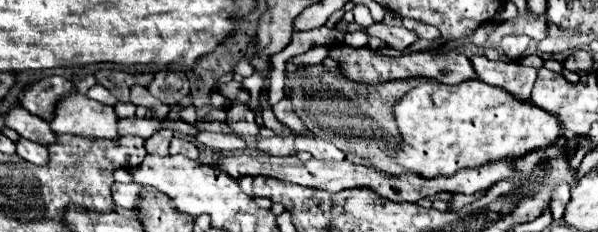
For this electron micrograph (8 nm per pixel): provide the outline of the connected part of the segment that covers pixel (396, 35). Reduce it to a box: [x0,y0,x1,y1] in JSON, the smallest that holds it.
[366,24,418,50]

